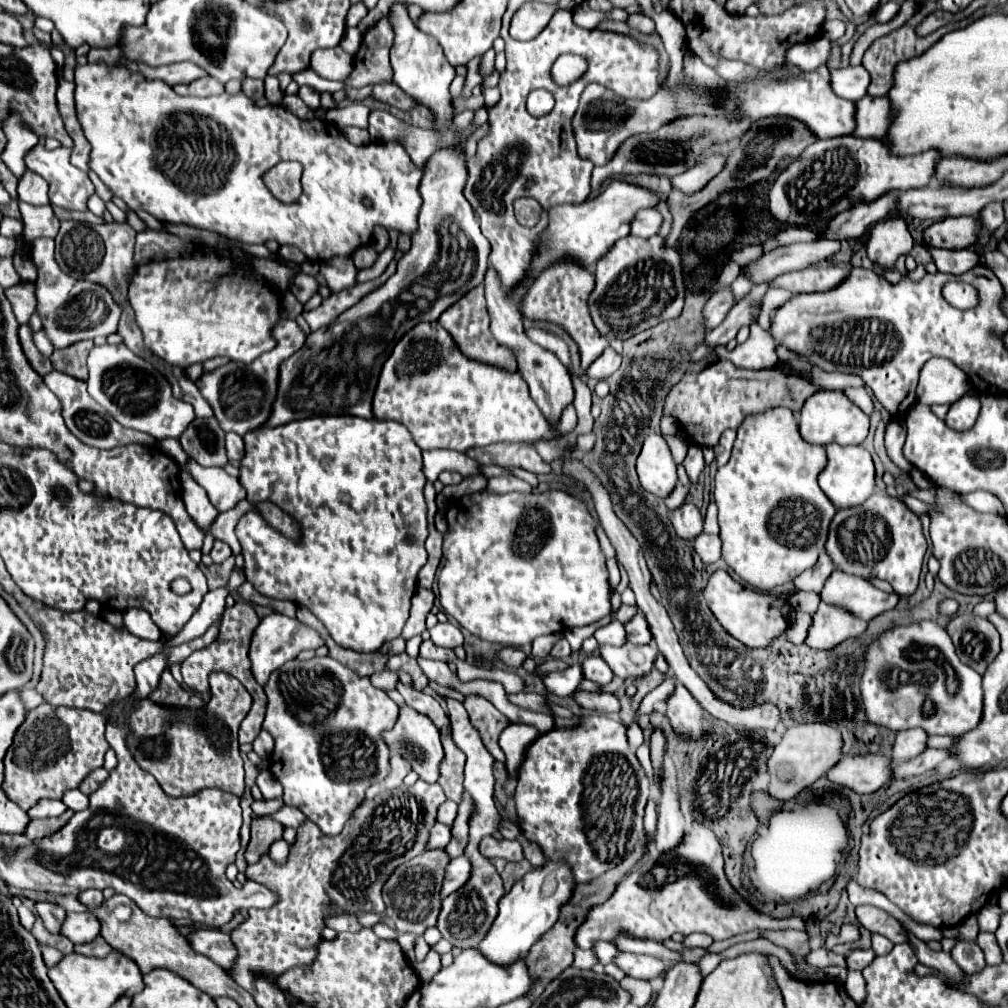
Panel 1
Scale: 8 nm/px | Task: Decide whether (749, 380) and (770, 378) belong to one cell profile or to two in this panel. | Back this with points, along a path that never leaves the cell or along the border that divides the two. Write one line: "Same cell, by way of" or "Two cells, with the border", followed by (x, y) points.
Same cell, by way of (759, 384)

